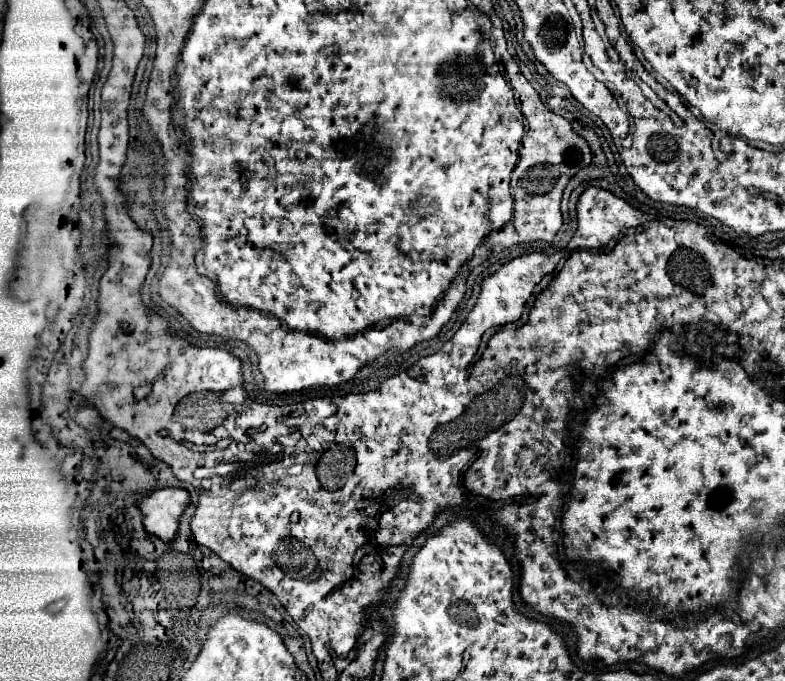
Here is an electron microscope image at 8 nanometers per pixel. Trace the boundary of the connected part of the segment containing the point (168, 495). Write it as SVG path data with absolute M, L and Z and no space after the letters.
M162 488L150 492L140 504L144 514L144 526L150 534L162 538L162 542L172 542L178 534L178 524L184 510L190 506L190 496L180 488Z

